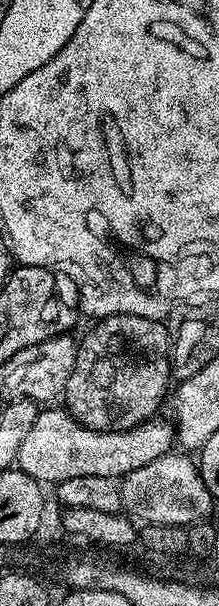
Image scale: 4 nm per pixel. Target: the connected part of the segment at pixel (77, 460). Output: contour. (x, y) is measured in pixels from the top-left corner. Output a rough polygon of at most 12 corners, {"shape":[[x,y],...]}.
{"shape":[[41,409],[16,457],[41,484],[123,480],[173,453],[163,417],[91,430]]}

